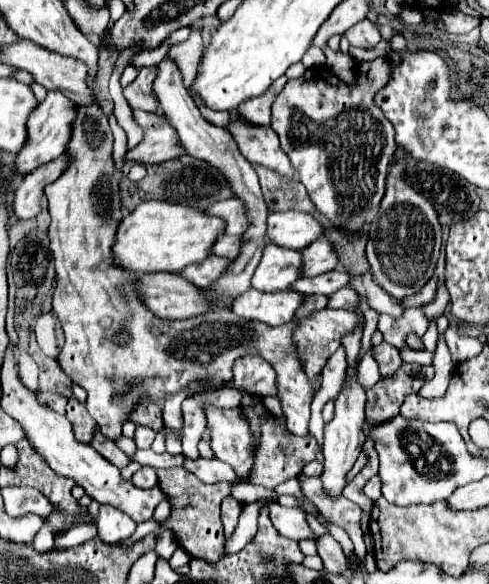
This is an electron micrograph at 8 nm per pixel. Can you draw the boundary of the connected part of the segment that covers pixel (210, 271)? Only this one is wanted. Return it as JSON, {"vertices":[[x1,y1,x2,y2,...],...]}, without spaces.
{"vertices":[[211,255,211,259,205,259,203,263,185,267,181,275,197,287,211,287,211,283,215,283,215,279,219,279,219,275,223,275,231,263,231,259,219,259,217,255]]}

